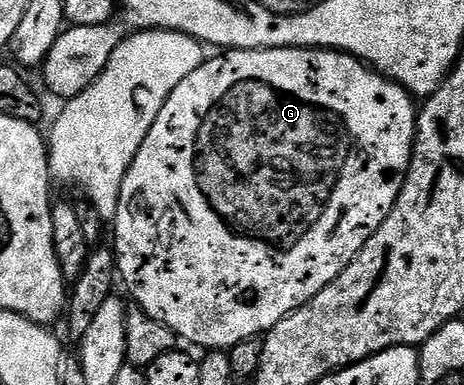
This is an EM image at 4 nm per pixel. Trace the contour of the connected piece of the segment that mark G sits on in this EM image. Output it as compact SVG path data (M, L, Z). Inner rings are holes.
M262 47L252 51L227 49L220 55L223 55L220 59L208 58L197 69L193 69L193 73L189 73L189 77L185 77L181 81L181 85L177 85L177 89L173 89L173 93L169 93L161 113L157 113L157 121L153 121L145 141L141 141L141 149L137 149L137 157L133 157L133 161L125 173L117 213L113 220L113 226L115 226L113 250L117 260L117 275L122 282L123 279L127 282L127 287L131 290L132 297L135 298L132 300L142 311L149 313L149 317L169 325L175 336L182 342L184 339L187 343L196 343L197 346L203 347L202 349L212 351L227 351L233 345L246 339L266 336L267 332L273 330L286 315L292 315L298 307L303 307L313 297L317 297L317 293L321 293L321 289L325 289L325 285L332 283L350 265L353 257L357 257L357 253L361 253L361 249L369 241L369 237L373 237L373 233L377 233L377 229L381 229L385 217L389 217L389 213L401 193L407 170L411 164L411 151L415 148L415 120L417 118L416 100L400 83L395 83L386 75L380 75L374 67L364 63L356 55L348 55L346 51L332 51L322 47Z

